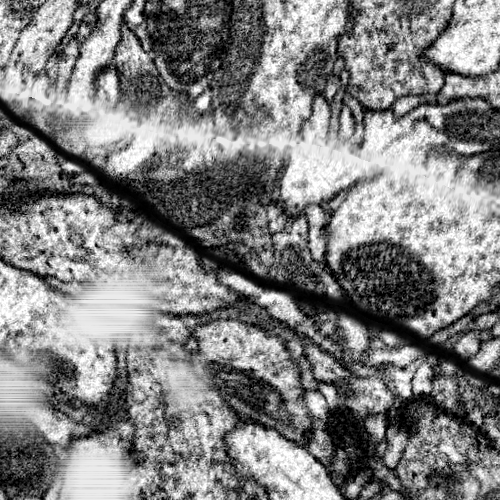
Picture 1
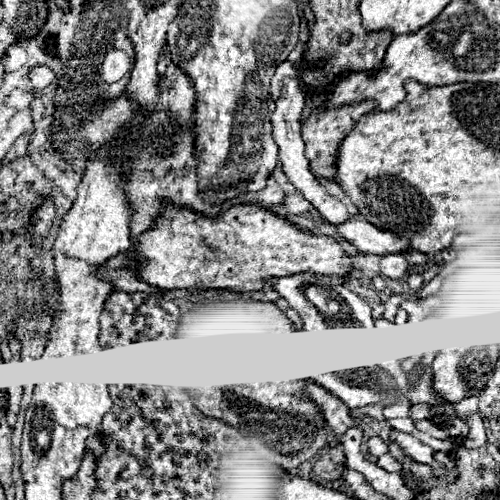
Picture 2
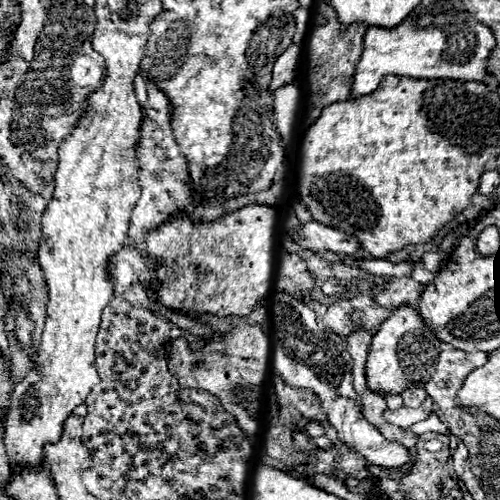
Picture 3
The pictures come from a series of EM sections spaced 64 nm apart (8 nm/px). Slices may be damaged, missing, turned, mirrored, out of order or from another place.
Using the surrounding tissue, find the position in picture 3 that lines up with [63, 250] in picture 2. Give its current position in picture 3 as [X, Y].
[50, 250]

